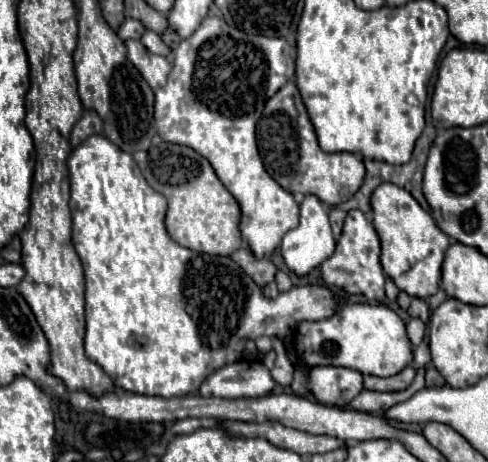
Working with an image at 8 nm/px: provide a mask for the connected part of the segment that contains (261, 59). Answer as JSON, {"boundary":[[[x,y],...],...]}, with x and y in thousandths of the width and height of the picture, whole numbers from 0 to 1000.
{"boundary":[[[426,35],[414,43],[402,69],[389,82],[373,87],[357,108],[357,139],[344,160],[344,177],[320,195],[316,268],[328,299],[348,312],[389,316],[439,359],[447,385],[496,450],[496,515],[508,524],[512,541],[529,550],[529,558],[553,554],[578,524],[578,511],[611,489],[611,442],[602,424],[541,368],[525,316],[525,255],[537,251],[545,199],[570,199],[598,165],[602,117],[582,82],[545,87],[545,78],[496,74],[492,65],[471,61],[455,39]]]}

